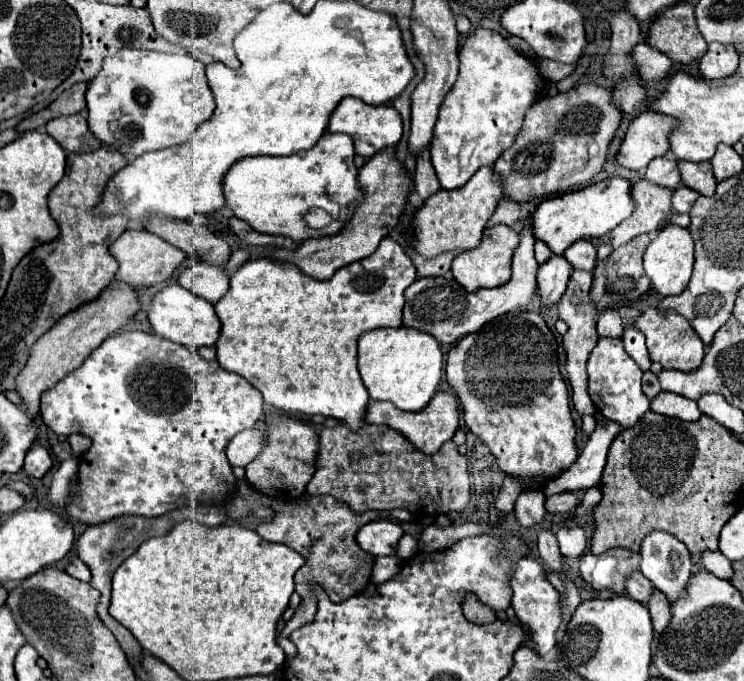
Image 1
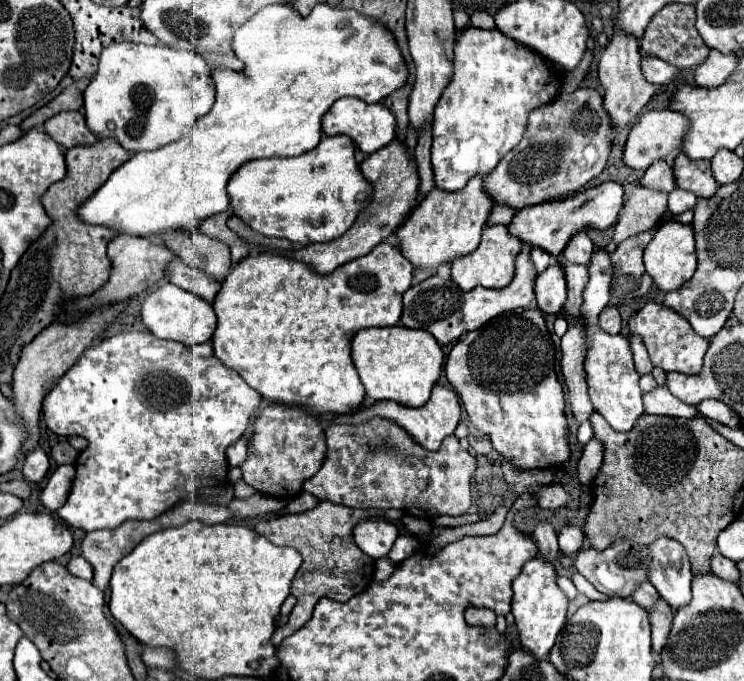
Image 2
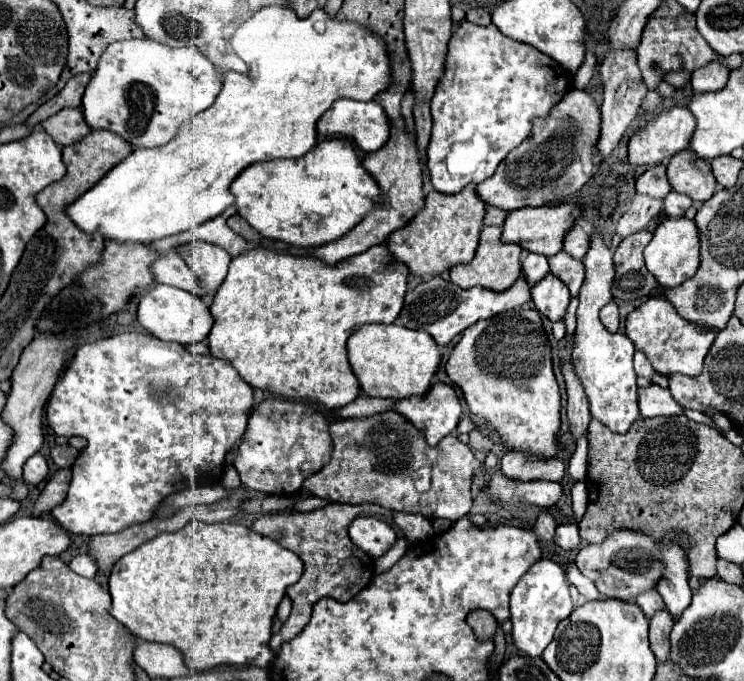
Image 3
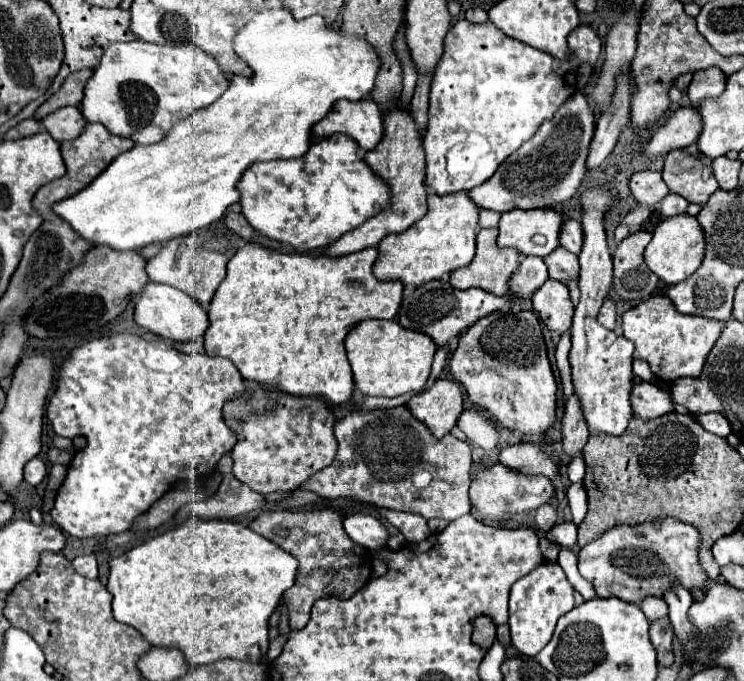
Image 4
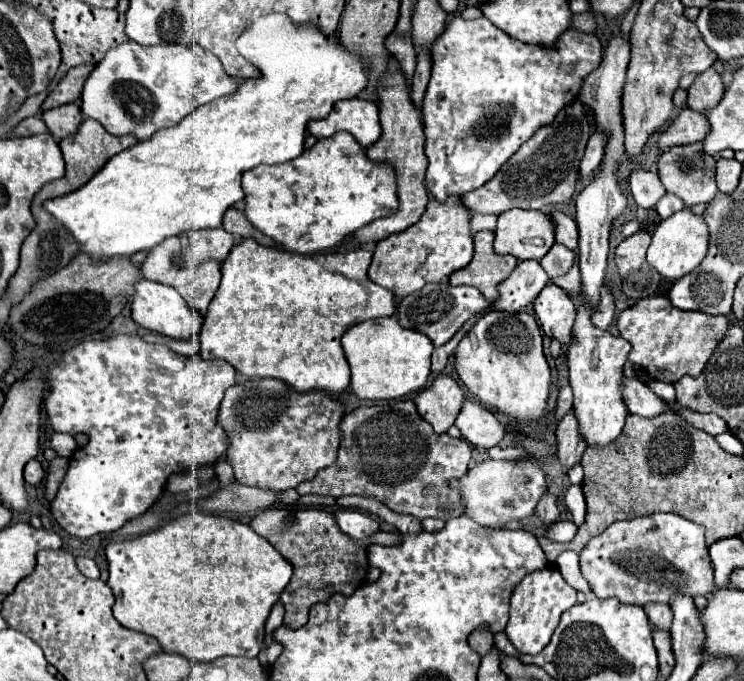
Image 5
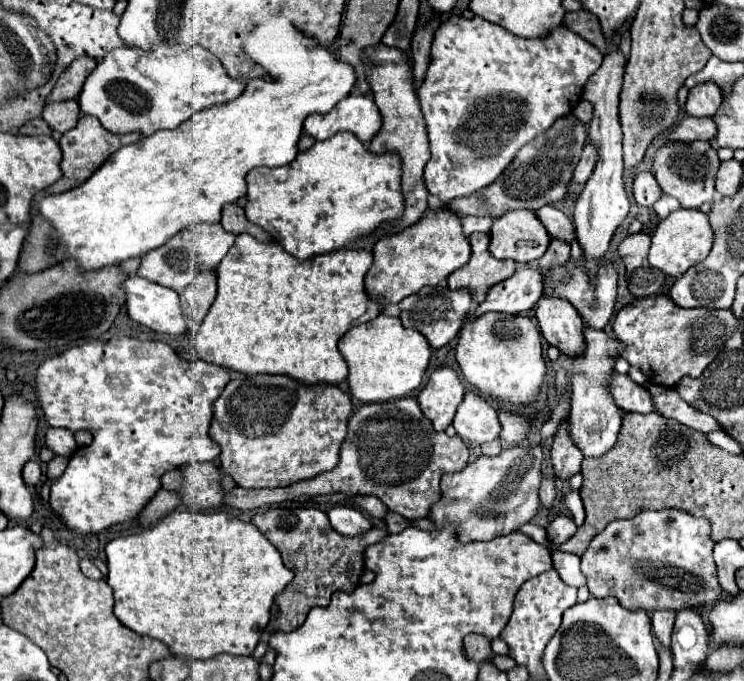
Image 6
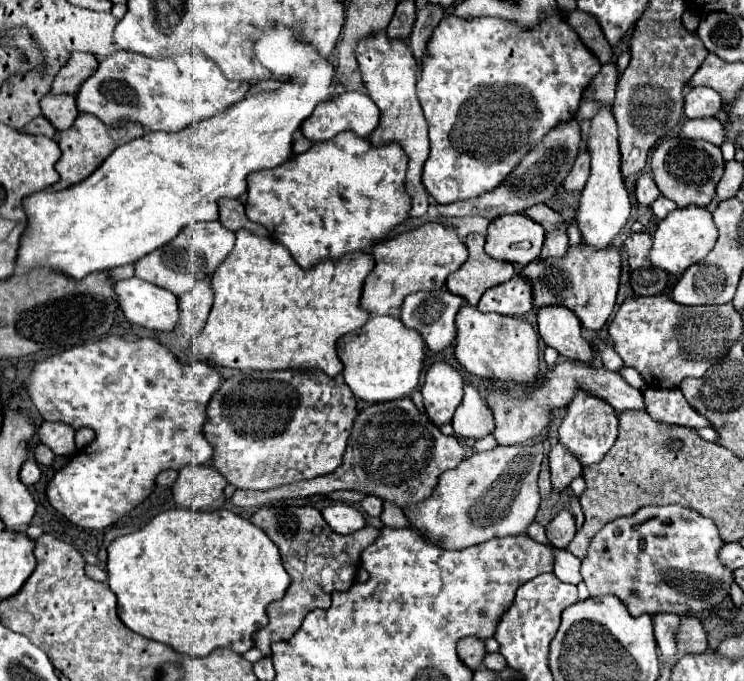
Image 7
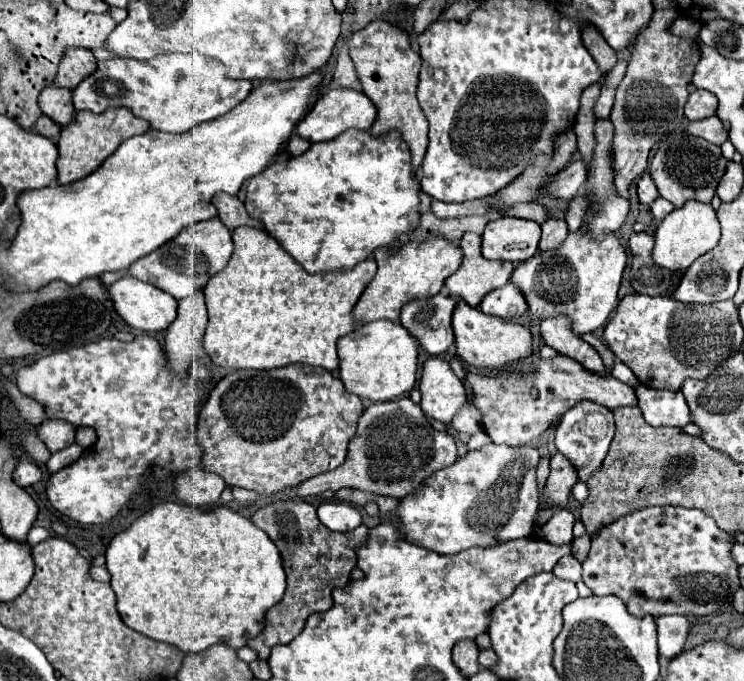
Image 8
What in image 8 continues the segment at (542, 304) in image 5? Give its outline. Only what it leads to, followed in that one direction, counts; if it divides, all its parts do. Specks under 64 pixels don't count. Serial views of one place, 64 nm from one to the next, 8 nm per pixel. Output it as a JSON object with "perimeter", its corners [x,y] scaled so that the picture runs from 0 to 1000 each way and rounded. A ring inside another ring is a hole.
{"perimeter":[[[761,464],[728,470],[726,488],[728,488],[731,502],[737,508],[742,508],[750,520],[758,520],[758,523],[774,529],[796,549],[815,552],[815,540],[812,540],[806,520],[790,502],[785,502],[777,490],[772,490],[766,485],[766,470]]]}

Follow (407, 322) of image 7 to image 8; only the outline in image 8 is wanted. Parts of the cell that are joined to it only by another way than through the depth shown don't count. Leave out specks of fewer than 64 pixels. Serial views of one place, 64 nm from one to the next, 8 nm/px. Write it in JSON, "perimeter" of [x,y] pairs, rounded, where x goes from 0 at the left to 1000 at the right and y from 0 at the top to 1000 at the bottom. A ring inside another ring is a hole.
{"perimeter":[[[594,432],[567,438],[567,443],[551,443],[551,449],[540,452],[538,473],[575,520],[594,520],[610,505],[605,476],[610,446],[610,438]]]}

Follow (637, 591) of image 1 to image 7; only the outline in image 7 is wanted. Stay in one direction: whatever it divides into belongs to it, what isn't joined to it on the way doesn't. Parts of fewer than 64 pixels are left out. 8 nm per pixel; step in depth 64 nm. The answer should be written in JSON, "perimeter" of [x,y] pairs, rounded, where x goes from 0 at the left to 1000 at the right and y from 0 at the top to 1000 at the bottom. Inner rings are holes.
{"perimeter":[[[882,902],[879,907],[879,931],[887,960],[892,966],[909,963],[909,928],[914,922],[914,905],[909,902]]]}

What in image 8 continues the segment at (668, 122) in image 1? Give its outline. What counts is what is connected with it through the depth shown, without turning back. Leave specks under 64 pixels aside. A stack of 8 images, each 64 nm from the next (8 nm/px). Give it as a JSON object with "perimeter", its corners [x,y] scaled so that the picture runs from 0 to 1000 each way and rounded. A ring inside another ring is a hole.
{"perimeter":[[[954,170],[954,173],[946,173],[946,176],[927,179],[925,194],[938,200],[938,203],[946,203],[957,211],[965,211],[965,214],[978,206],[978,194],[976,194],[976,188],[973,188],[973,182],[968,179],[965,170]]]}

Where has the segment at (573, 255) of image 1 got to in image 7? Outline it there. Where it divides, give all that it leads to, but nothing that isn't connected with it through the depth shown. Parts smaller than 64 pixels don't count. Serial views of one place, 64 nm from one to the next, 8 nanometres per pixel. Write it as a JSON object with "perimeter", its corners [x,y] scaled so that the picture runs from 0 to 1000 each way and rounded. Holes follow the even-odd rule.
{"perimeter":[[[720,300],[720,302],[712,302],[712,305],[702,308],[702,314],[704,314],[704,317],[710,317],[710,320],[715,320],[718,326],[728,329],[734,338],[739,338],[739,335],[745,335],[745,332],[758,329],[755,317],[753,317],[753,314],[747,314],[745,308],[739,308],[734,300]]]}

